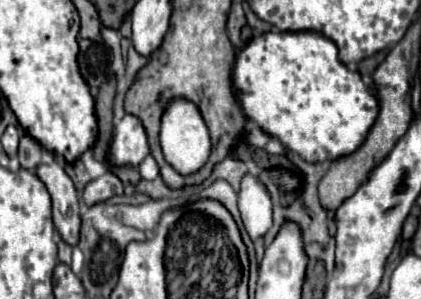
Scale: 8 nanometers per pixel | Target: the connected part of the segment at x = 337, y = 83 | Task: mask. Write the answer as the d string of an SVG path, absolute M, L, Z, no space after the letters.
M269 31L251 39L237 55L233 67L233 85L245 115L257 121L265 133L277 137L285 147L299 153L309 163L335 161L357 151L379 115L375 89L367 87L357 71L349 71L347 65L339 61L337 45L331 39L313 31Z

